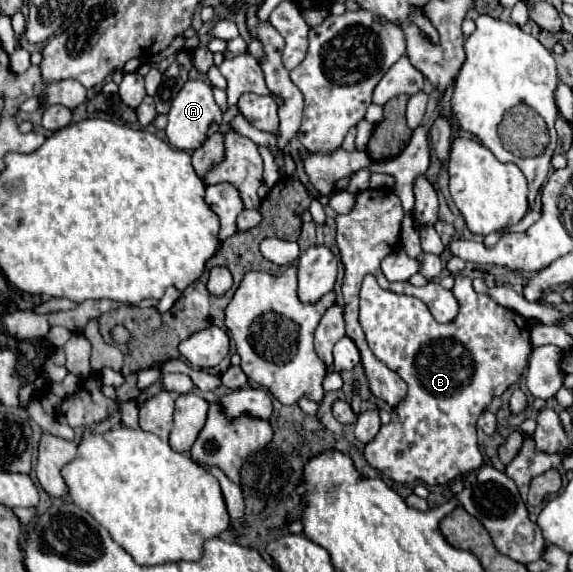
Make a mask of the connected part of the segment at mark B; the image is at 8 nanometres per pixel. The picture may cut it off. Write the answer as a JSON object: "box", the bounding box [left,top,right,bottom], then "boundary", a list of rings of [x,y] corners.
{"box":[359,276,531,484],"boundary":[[[365,276],[363,280],[359,322],[369,348],[407,384],[407,394],[393,408],[391,422],[381,426],[375,440],[365,446],[365,460],[371,468],[399,484],[415,480],[427,484],[449,484],[455,476],[477,470],[483,464],[477,444],[477,418],[491,404],[493,392],[505,392],[511,384],[519,382],[531,354],[529,322],[523,316],[499,306],[485,294],[477,294],[467,276],[455,276],[452,292],[459,302],[457,318],[449,324],[439,324],[421,300],[383,290],[373,276]]]}

